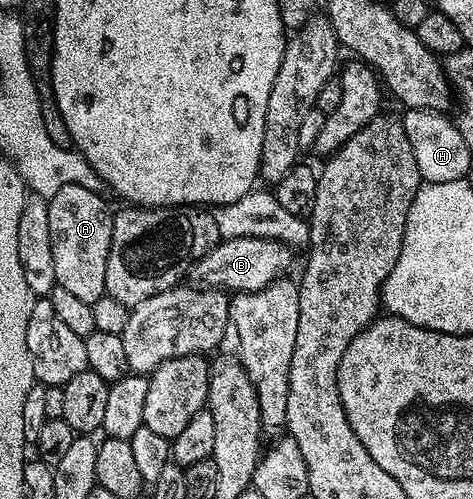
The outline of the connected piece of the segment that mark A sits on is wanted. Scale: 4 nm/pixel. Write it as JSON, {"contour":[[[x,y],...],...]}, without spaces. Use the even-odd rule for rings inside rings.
{"contour":[[[61,187],[57,195],[53,195],[47,202],[49,207],[49,239],[53,243],[53,271],[55,272],[55,283],[65,287],[65,291],[71,292],[77,299],[84,303],[93,304],[106,294],[105,267],[109,263],[109,247],[113,235],[113,209],[103,202],[102,192],[94,193],[89,187]]]}

